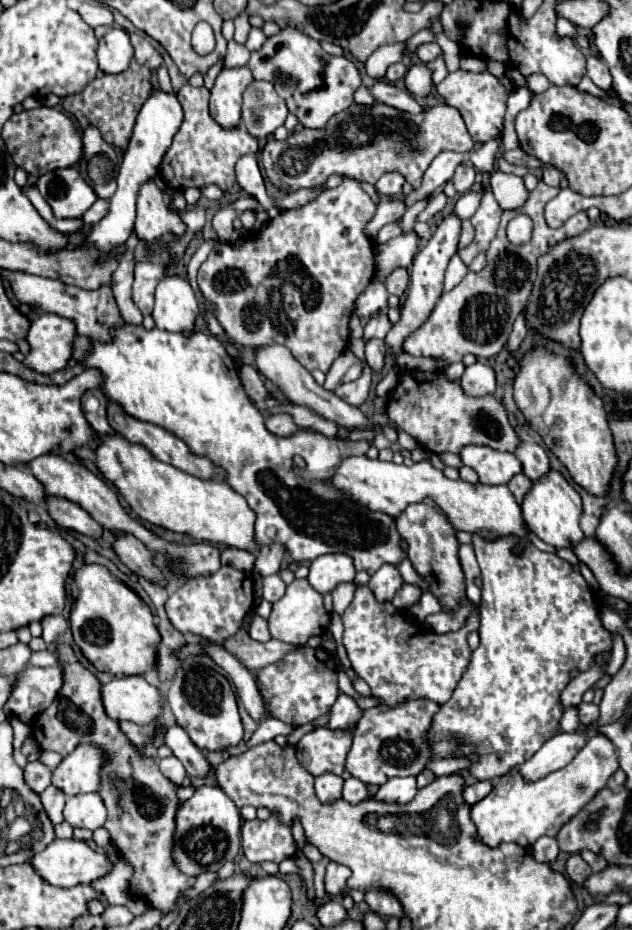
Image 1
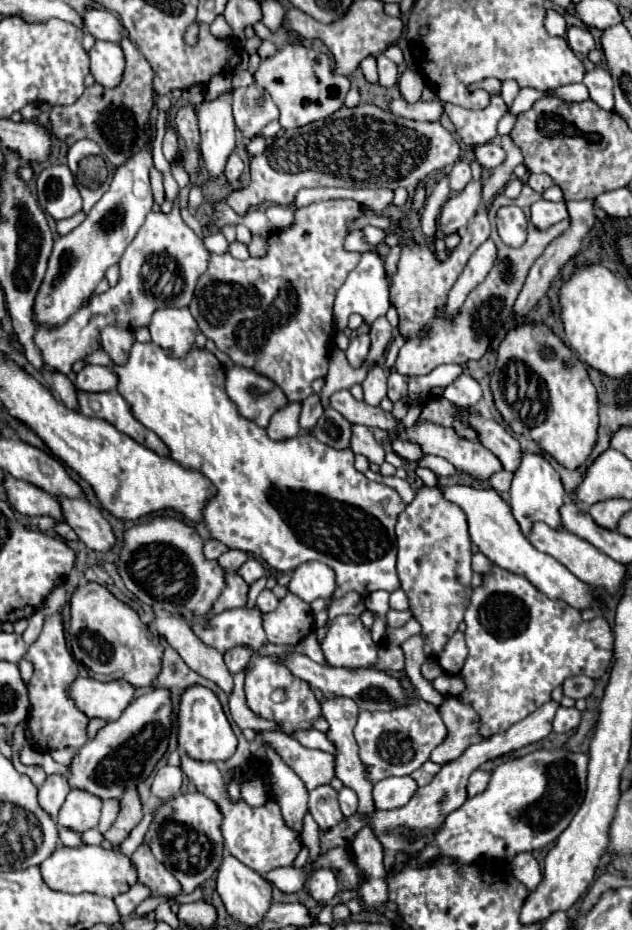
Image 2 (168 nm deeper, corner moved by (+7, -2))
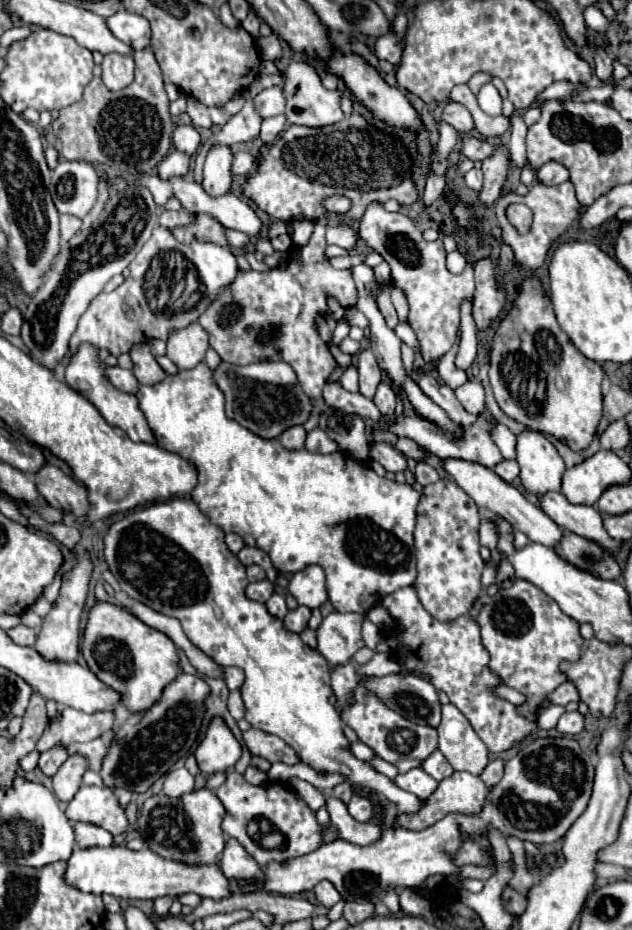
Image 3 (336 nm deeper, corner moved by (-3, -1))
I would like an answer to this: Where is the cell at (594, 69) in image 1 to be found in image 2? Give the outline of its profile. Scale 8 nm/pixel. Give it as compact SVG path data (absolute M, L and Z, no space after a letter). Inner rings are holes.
M596 66L594 70L584 74L584 86L590 92L590 98L604 110L614 108L614 98L612 98L612 76L608 74L606 68Z

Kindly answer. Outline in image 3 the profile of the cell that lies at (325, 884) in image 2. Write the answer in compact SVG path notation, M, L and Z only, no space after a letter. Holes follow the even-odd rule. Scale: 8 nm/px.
M320 881L316 887L314 887L314 893L316 893L316 899L318 903L322 903L324 907L332 907L334 903L340 901L340 893L334 889L334 885L330 885L330 881Z

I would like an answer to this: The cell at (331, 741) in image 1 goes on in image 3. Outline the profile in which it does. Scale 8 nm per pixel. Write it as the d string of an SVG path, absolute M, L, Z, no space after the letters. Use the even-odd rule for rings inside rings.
M248 729L242 733L242 741L250 749L252 757L262 757L268 759L270 763L276 761L282 761L286 765L298 763L298 755L294 753L294 749L290 749L290 745L286 745L280 737L262 733L258 729Z

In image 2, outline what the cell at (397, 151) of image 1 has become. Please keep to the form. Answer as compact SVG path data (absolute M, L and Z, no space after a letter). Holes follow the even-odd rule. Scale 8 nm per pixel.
M360 104L356 108L342 106L336 114L312 122L296 130L280 132L274 142L258 156L250 160L250 186L254 204L292 204L300 188L314 186L346 186L346 188L376 188L388 186L396 190L404 186L408 192L414 192L418 182L430 172L454 164L460 158L460 146L440 122L416 122L396 116L388 110L382 110L372 104Z

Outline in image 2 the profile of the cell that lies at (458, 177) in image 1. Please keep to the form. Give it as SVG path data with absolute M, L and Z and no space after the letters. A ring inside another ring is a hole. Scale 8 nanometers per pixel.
M458 160L458 162L452 166L452 170L448 172L448 180L450 180L450 190L462 192L464 186L472 180L472 170L470 170L470 166L468 166L466 162Z

